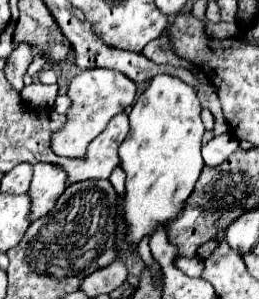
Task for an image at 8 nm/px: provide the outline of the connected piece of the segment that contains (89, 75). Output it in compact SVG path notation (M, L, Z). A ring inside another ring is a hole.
M86 69L80 75L76 75L68 89L70 99L70 111L66 113L66 123L52 135L50 147L60 157L86 157L88 143L98 137L110 119L118 113L122 113L126 107L132 105L136 97L136 83L130 81L124 73L118 73L114 69Z

